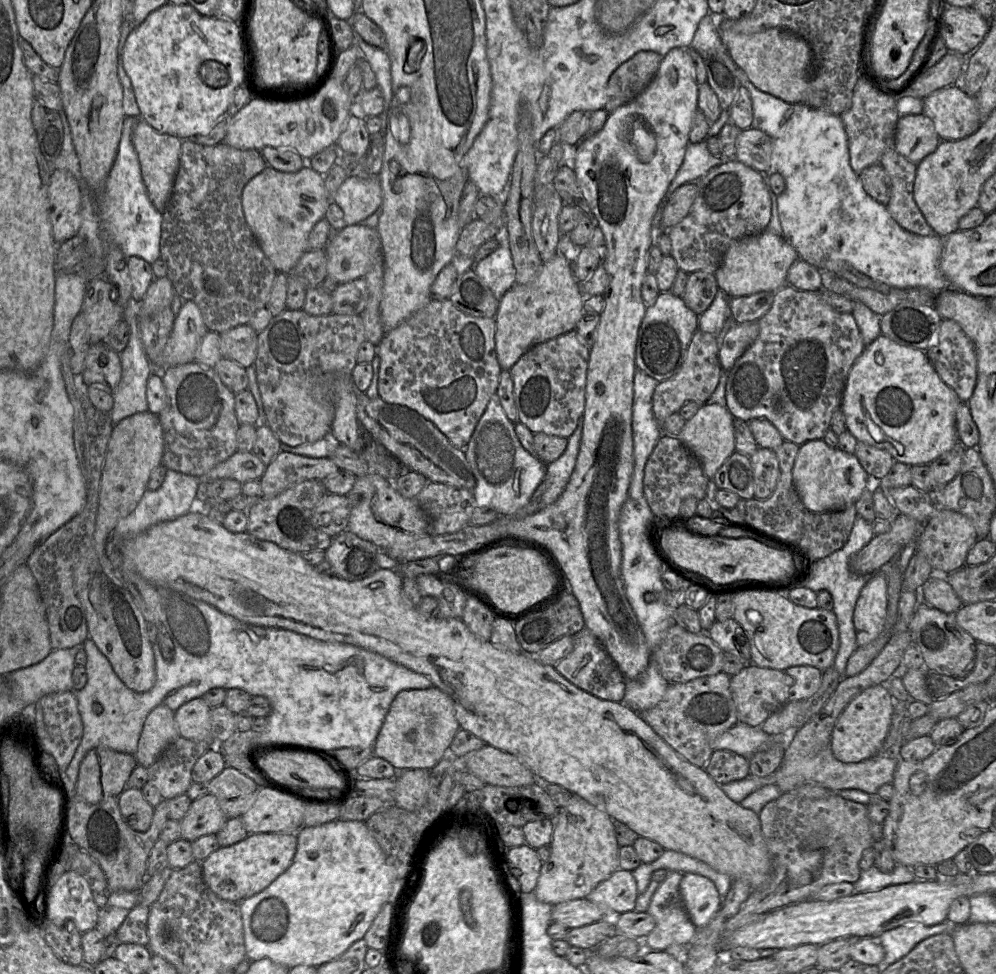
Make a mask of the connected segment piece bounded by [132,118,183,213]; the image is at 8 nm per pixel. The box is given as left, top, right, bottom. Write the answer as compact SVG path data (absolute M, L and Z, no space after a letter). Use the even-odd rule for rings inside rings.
M139 118L133 130L132 141L139 157L142 178L148 196L154 207L163 213L169 203L180 165L183 140L170 134L161 133L144 119Z

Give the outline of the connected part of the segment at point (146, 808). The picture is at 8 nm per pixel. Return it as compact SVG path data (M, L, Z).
M126 788L118 796L118 805L125 822L137 832L150 828L155 808L144 797L141 789Z

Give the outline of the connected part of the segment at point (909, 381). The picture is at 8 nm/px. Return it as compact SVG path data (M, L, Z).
M880 334L865 346L852 365L845 383L841 409L846 428L857 441L885 450L895 461L913 466L930 464L959 442L956 409L960 402L955 391L942 381L924 351L899 344Z

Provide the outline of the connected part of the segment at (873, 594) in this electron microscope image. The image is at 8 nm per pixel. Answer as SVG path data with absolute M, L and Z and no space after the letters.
M876 572L859 594L853 615L858 647L876 639L884 628L887 613L887 588L885 573Z

